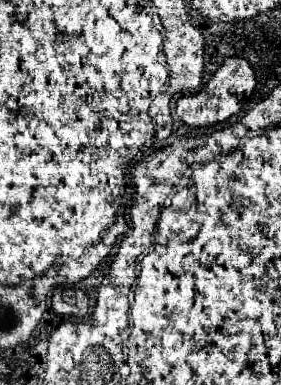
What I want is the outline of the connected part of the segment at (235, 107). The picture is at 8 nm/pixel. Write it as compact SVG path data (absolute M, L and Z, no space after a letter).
M230 56L224 60L224 64L214 72L208 84L204 84L198 92L182 96L176 104L178 118L188 126L214 126L218 122L228 120L232 114L238 114L242 110L242 102L252 96L256 88L256 74L246 58Z

